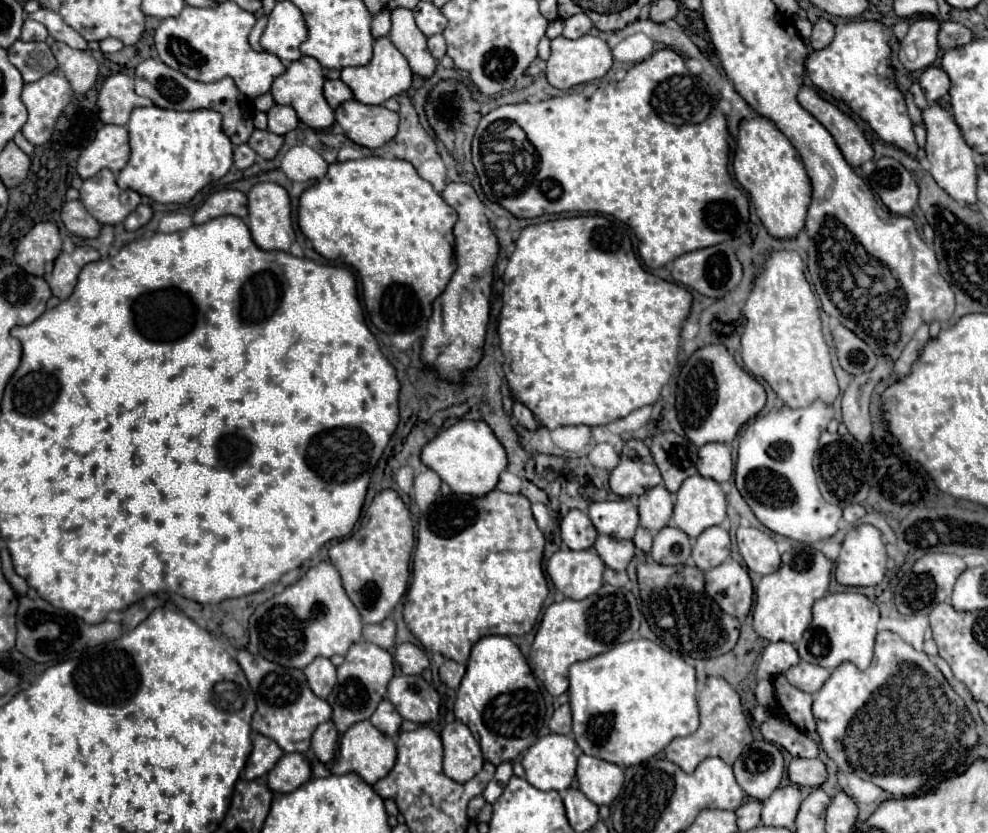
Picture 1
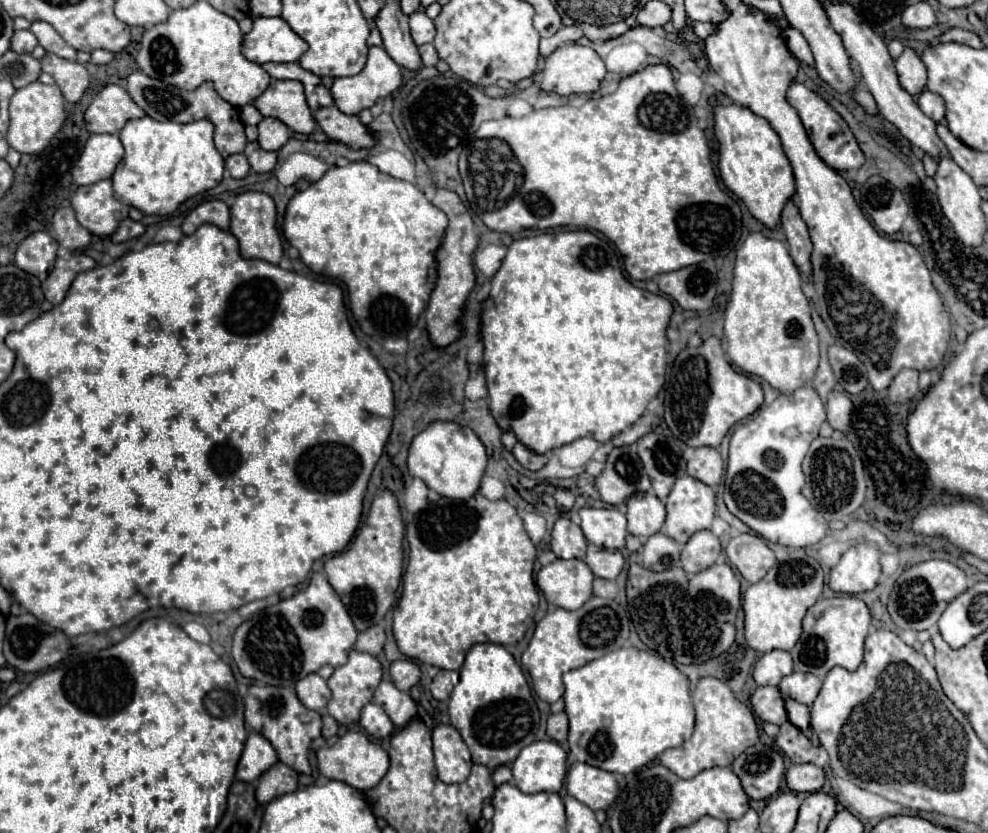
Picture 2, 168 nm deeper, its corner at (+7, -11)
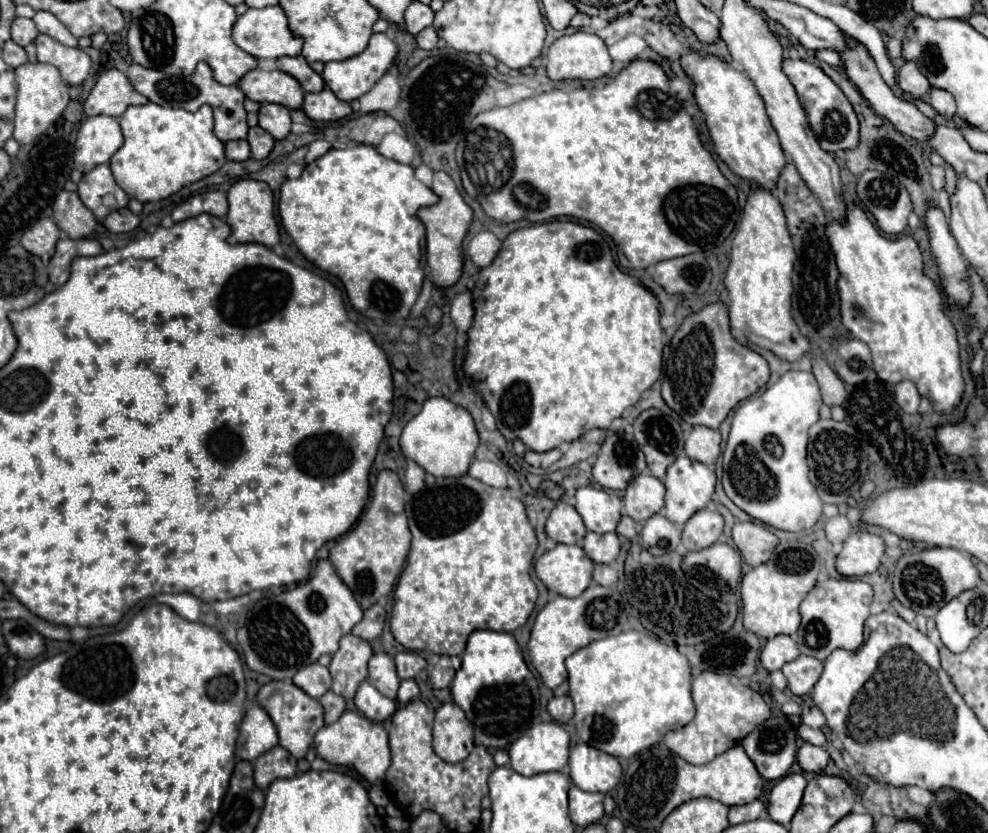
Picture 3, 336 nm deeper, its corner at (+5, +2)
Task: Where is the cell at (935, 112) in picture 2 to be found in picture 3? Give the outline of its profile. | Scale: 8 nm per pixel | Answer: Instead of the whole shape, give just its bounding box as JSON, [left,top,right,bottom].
[928,89,956,119]

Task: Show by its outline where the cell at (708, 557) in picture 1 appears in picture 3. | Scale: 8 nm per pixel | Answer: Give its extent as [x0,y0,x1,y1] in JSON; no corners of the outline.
[682,509,724,551]

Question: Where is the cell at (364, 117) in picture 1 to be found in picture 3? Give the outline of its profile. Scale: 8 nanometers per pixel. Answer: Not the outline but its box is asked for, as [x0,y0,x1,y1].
[302,87,352,121]

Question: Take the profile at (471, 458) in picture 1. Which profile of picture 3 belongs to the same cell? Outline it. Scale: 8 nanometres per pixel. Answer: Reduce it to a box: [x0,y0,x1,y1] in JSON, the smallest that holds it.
[400,397,480,477]

